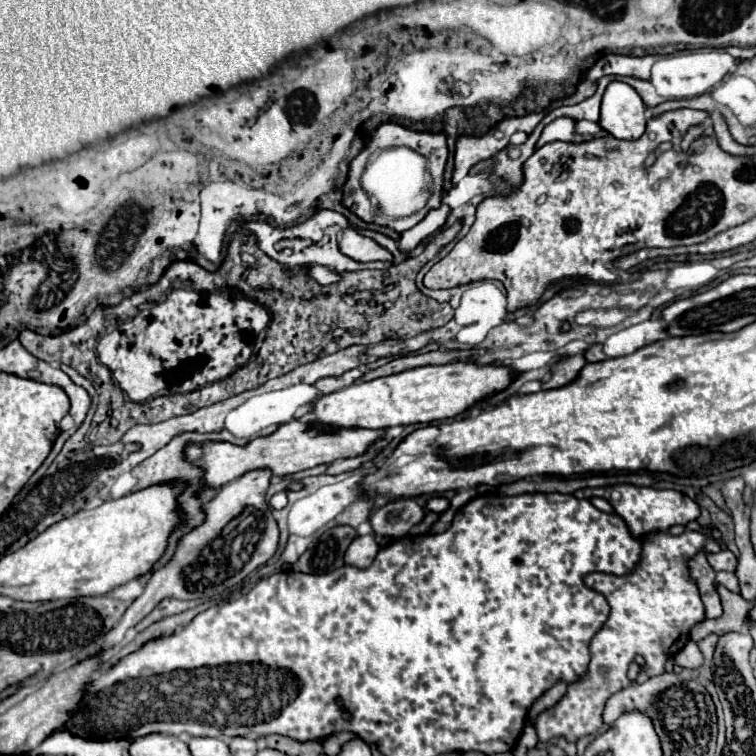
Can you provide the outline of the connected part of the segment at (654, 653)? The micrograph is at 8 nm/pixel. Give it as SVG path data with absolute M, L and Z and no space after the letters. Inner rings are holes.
M685 531L679 537L653 533L645 537L641 563L631 575L617 577L609 573L589 573L584 578L588 587L605 595L611 615L591 641L589 677L579 683L571 683L567 687L567 695L535 721L539 741L547 743L555 737L565 737L569 743L577 743L577 739L585 735L595 735L603 727L603 707L607 699L615 691L631 685L627 671L635 661L635 655L645 659L647 669L637 677L639 681L645 681L651 675L659 675L665 661L685 647L691 629L707 619L697 583L691 579L689 561L699 551L713 549L719 551L719 545L695 531Z

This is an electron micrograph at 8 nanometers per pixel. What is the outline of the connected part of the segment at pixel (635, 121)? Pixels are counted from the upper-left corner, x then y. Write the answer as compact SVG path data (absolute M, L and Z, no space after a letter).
M613 81L603 95L599 125L617 139L639 139L645 133L645 109L643 99L631 85Z

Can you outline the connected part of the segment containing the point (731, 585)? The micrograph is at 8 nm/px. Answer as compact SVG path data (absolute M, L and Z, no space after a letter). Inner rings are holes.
M717 571L715 581L721 583L721 585L725 585L729 591L735 591L735 593L739 591L739 583L737 583L737 577L735 577L735 573L733 572Z

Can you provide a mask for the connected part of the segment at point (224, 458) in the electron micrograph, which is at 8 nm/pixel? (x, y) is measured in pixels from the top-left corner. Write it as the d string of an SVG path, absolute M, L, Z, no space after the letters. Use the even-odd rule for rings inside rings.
M299 419L281 425L273 435L269 437L257 437L245 447L231 445L231 443L205 443L201 447L189 445L187 447L187 459L205 469L205 483L209 487L223 487L225 483L233 481L235 477L241 477L245 471L251 469L265 469L269 467L273 475L291 475L321 463L333 463L335 459L347 459L347 457L359 457L363 455L373 443L377 443L385 435L385 429L363 429L353 427L351 431L319 431L313 421Z

